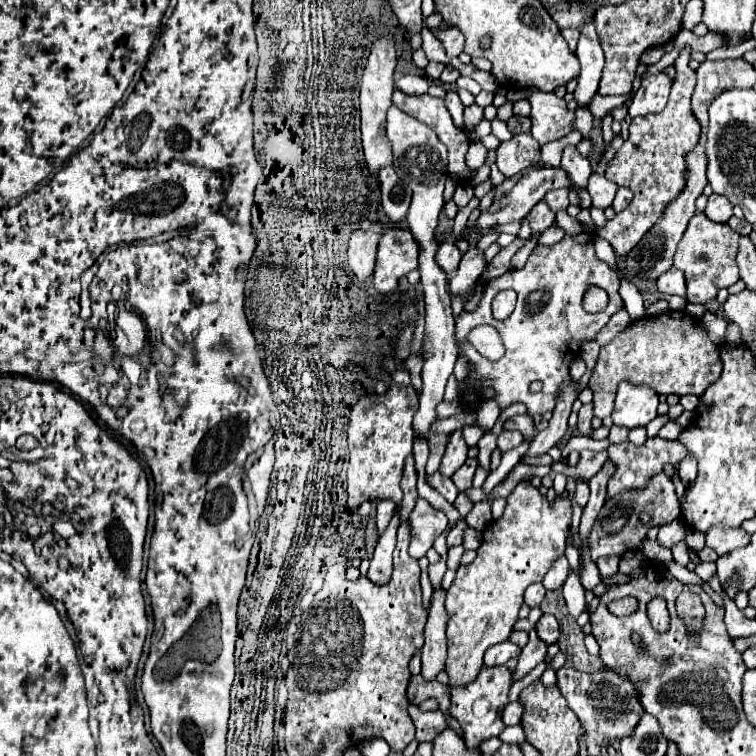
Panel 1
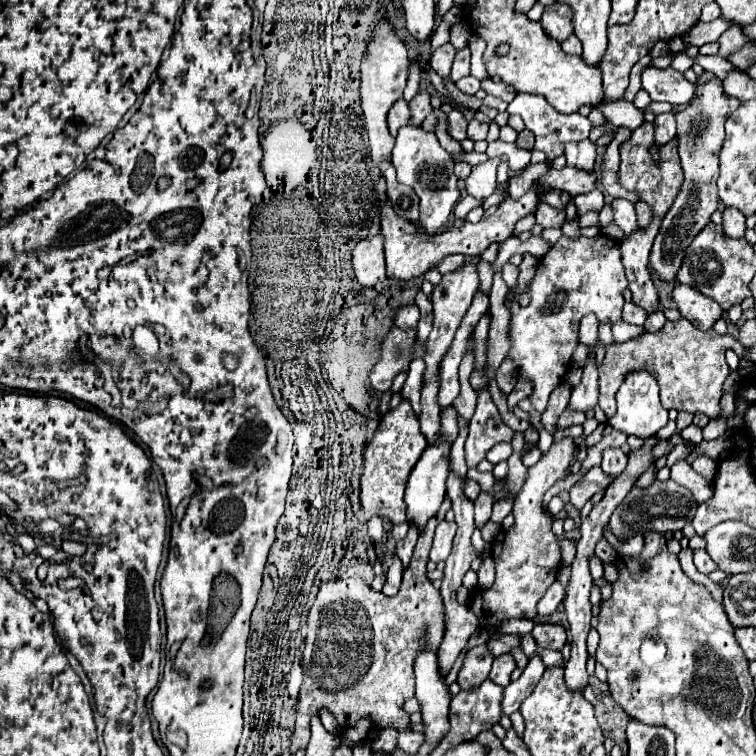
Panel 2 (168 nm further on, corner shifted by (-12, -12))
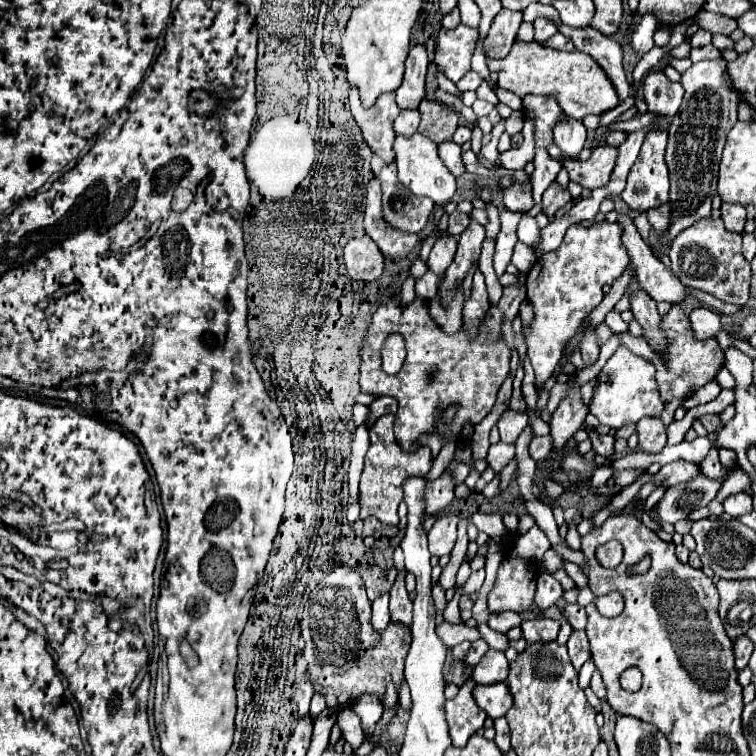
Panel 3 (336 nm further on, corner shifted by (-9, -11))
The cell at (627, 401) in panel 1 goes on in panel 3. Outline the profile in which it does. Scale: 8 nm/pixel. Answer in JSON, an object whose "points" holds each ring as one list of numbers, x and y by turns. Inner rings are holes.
{"points":[[617,347,611,359,605,363,601,373,597,375,595,395,589,403,589,413,593,413,601,423,619,429,625,423,637,423,641,417,659,417,665,405,659,399,657,381,655,381,655,367,647,359,633,355,625,347]]}

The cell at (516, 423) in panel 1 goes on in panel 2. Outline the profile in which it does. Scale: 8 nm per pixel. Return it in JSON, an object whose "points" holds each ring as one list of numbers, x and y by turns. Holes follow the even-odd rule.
{"points":[[484,370,472,372,470,384,474,390,482,388,478,394,478,406,470,420,470,432,466,438,466,464,468,468,476,468,478,462,486,456,486,452,498,444,498,442,512,442,516,432,506,426,500,418,500,412,496,410,488,390,486,390,486,378]]}

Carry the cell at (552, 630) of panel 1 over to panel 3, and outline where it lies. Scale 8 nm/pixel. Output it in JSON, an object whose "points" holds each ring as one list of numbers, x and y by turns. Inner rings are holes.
{"points":[[533,619,533,621,521,621,521,631,527,643,549,643,557,639,559,633,559,621,553,619]]}

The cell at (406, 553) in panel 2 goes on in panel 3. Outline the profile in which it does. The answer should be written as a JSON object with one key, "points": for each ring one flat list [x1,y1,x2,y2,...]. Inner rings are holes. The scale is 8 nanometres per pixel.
{"points":[[401,549,395,551,395,567,399,569,399,577,393,583,391,589,391,599,389,599,389,611,391,611,391,621,401,623,405,627,411,627,411,613,413,613,413,603,405,591,405,569,403,569,403,553]]}

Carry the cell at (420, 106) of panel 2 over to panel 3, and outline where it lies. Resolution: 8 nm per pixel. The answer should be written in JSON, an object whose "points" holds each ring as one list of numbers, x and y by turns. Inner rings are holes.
{"points":[[401,111,399,117,395,119,395,133,403,137,411,137,417,133,419,125,419,111]]}

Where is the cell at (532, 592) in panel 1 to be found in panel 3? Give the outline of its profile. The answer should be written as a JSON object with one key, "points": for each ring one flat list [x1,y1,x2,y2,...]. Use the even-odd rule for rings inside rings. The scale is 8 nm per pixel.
{"points":[[541,573,537,579,537,591,535,591,535,605,539,609,547,609,555,605,563,595,563,589,555,577,549,573]]}

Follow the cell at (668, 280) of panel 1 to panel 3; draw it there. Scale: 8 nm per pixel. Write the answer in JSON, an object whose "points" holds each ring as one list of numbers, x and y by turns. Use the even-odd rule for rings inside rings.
{"points":[[695,309,691,315,691,327,697,339,711,339,721,331,721,319,709,309]]}

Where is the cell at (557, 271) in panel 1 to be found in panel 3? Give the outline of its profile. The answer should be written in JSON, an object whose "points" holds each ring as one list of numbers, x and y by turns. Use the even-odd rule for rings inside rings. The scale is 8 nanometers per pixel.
{"points":[[601,221,601,223,593,223,591,227,573,225,565,233,563,243,561,247,557,247,557,251,551,251,549,255,541,255,535,261,535,265,527,273,527,299,535,309,535,317,531,327,523,329,523,335,525,335,529,359,535,369,537,383,543,383,553,375,553,369,561,361,563,345,581,329,585,317,603,301,603,285,613,283,625,271,627,263,629,263,629,255,621,243,621,225,617,221,615,223]]}

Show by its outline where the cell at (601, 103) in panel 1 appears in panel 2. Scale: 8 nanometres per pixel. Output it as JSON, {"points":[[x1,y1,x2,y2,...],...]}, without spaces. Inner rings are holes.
{"points":[[730,26,720,38,720,56,722,58,728,58,730,54,734,54,734,52,738,52,738,50,742,50,746,44,754,44,754,40,750,40,744,32,742,32,742,28,738,28,738,26]]}

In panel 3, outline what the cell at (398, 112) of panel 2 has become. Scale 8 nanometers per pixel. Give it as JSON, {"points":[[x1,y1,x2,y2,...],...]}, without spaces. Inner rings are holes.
{"points":[[349,89,349,107,351,115,357,121,363,139,371,147,373,153,377,153,385,163,393,161,393,121,399,115,399,107,395,103,395,93,385,93,377,99,373,107,363,107,357,89]]}

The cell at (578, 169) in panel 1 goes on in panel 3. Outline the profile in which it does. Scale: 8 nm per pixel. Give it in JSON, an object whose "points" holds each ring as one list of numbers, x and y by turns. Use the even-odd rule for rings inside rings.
{"points":[[561,115,561,123,557,123,557,127,553,129,553,137,555,145,563,153,577,157,585,145,585,125,573,117]]}

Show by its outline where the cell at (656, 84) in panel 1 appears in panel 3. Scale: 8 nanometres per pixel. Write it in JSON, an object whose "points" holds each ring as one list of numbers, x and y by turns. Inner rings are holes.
{"points":[[651,131,641,147,641,153,635,161,635,165,629,171,627,177,627,185,621,193,623,201,627,203,629,209,637,211,637,213,645,213,653,207,659,207,663,203,669,201,669,173,667,173,667,165,665,165,665,147,667,147,667,131]]}

